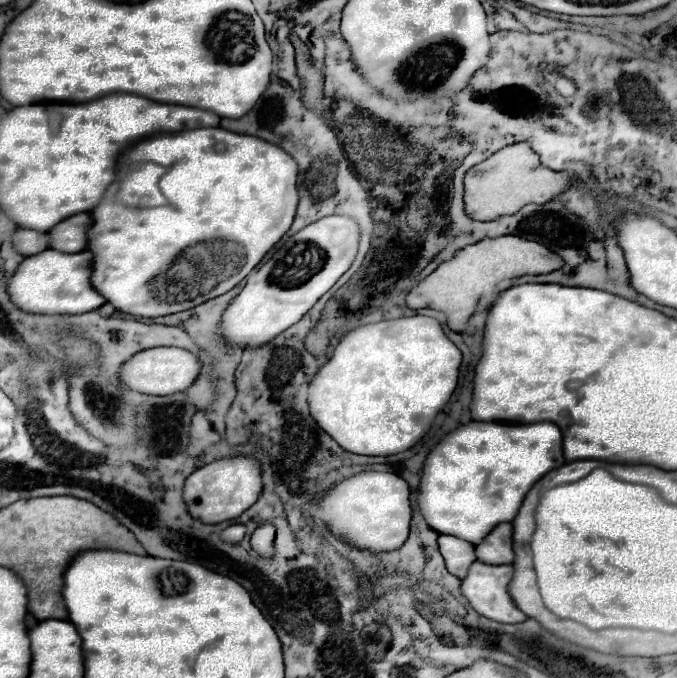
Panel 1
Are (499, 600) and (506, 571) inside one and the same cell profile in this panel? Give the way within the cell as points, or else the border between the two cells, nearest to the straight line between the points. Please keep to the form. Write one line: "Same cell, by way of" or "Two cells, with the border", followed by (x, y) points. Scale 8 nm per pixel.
Same cell, by way of (498, 586)

